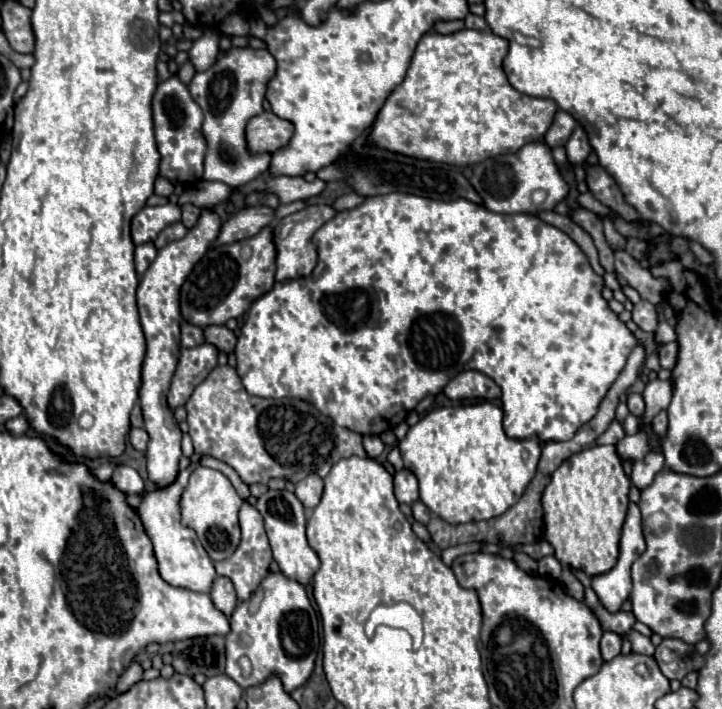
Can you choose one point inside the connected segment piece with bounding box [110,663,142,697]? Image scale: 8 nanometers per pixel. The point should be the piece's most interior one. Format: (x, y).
(133, 674)

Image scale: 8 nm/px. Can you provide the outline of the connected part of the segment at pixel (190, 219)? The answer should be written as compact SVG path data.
M182 205L182 223L190 229L196 221L198 221L198 217L200 217L200 207L196 207L196 205Z

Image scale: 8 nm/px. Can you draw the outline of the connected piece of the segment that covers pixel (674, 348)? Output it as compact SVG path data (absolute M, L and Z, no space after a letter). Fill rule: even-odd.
M666 343L662 349L660 349L660 365L664 369L674 369L676 365L676 359L678 359L678 343Z

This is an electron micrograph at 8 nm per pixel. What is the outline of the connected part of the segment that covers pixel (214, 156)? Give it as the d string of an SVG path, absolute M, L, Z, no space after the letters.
M230 49L222 53L218 61L194 75L190 83L190 95L200 105L204 113L202 133L206 139L206 161L204 161L204 179L222 181L230 187L242 187L248 181L260 177L270 167L270 153L254 155L246 145L246 123L250 117L262 113L262 101L266 95L268 81L276 73L276 61L268 49Z

